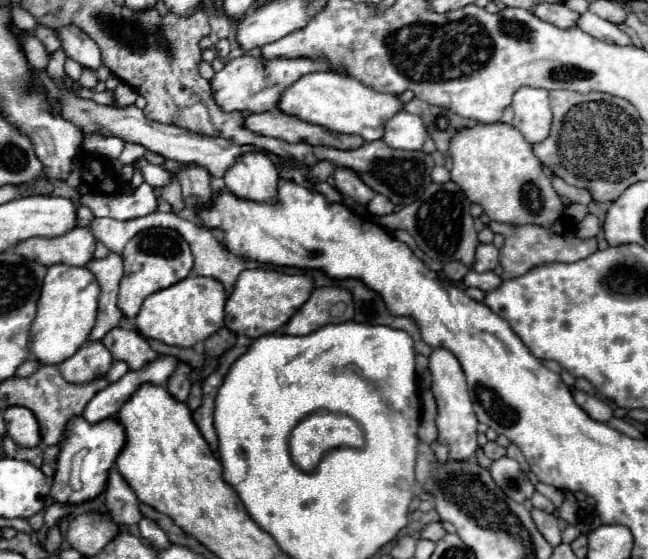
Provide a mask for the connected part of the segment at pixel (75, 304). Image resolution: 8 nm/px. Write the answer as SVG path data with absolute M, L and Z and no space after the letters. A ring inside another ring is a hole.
M51 265L43 279L41 297L37 301L37 317L31 325L29 357L41 365L59 365L69 359L89 337L97 317L99 285L87 267Z

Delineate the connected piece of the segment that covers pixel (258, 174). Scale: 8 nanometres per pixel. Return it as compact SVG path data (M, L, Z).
M247 153L225 173L227 191L235 197L255 203L275 203L279 175L265 153Z

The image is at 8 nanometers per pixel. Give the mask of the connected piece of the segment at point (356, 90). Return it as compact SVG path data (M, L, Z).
M315 73L303 75L303 79L295 81L279 101L279 109L287 115L297 115L303 121L327 127L335 133L359 135L367 143L383 139L387 121L403 109L403 101L399 95L387 95L371 91L371 87L363 87L357 79L349 75L331 75L331 73Z

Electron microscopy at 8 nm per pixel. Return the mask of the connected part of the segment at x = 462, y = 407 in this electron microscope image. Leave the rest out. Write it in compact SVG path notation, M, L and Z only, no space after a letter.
M435 349L429 355L429 371L431 371L431 391L437 399L437 417L435 425L439 431L437 441L449 447L449 459L465 461L477 451L477 417L469 399L467 383L459 361L447 349Z

